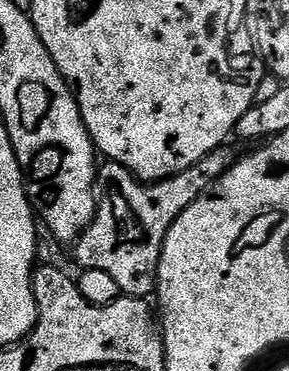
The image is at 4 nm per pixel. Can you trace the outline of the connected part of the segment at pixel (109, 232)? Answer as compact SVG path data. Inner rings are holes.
M213 150L192 168L152 183L141 182L119 162L103 161L96 182L106 191L101 191L98 212L73 247L73 261L83 270L108 272L125 297L149 299L158 285L158 265L168 228L228 169L224 151Z

